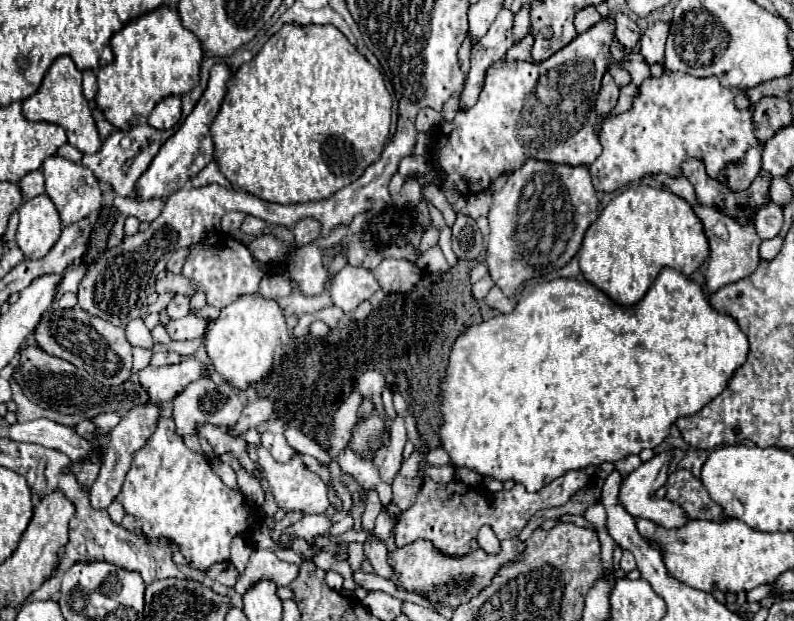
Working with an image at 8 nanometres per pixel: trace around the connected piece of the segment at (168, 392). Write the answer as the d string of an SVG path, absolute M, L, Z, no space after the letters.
M182 358L182 362L174 366L146 366L138 372L138 380L148 392L150 400L162 404L170 402L190 382L206 376L204 368L206 366L194 358Z

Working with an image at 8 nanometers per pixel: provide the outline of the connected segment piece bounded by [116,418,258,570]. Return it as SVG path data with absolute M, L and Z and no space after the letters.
M160 418L148 444L134 454L124 486L116 496L126 514L142 520L148 538L166 536L180 546L192 568L206 570L214 562L230 558L230 540L258 526L256 510L244 502L242 492L228 488L210 468L206 458L188 450L176 434L172 418Z

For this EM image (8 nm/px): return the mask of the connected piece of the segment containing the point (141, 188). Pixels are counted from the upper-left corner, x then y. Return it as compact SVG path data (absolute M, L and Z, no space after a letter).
M216 64L210 72L210 80L208 80L208 88L202 94L202 98L198 100L198 104L194 106L194 110L190 112L190 116L184 120L184 124L162 144L162 148L158 150L158 154L154 156L154 160L150 162L150 168L138 178L136 184L136 200L152 200L152 198L162 198L166 200L168 196L172 196L176 190L180 190L182 186L186 186L208 162L212 162L212 154L214 154L214 144L212 144L212 136L210 136L210 124L216 118L222 98L226 94L226 82L232 76L230 68L226 64Z

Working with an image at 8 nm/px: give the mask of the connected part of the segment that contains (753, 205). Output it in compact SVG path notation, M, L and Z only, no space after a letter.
M686 160L686 164L682 164L682 174L690 180L690 184L694 186L694 192L696 192L696 200L698 204L702 206L710 206L726 216L730 216L732 220L740 222L740 224L750 224L754 222L754 216L756 216L756 210L766 206L770 202L770 196L768 196L768 190L770 190L770 180L772 176L766 172L766 170L760 170L760 174L754 178L754 182L750 184L750 188L742 190L742 192L734 192L730 188L726 188L726 184L718 182L718 180L710 180L710 176L706 176L706 168L702 164L702 160Z

